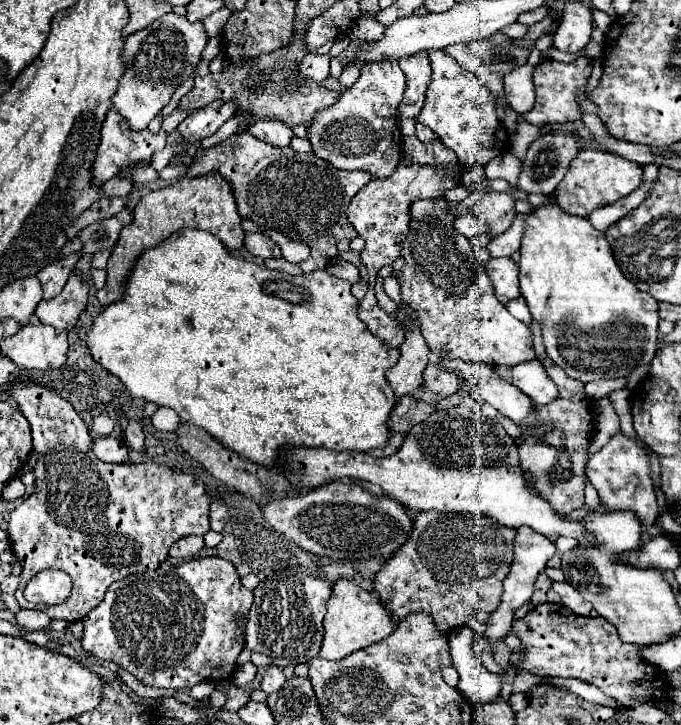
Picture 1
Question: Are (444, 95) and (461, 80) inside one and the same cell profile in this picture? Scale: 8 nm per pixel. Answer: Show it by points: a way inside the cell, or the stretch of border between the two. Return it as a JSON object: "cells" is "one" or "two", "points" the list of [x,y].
{"cells":"one","points":[[452,87]]}

